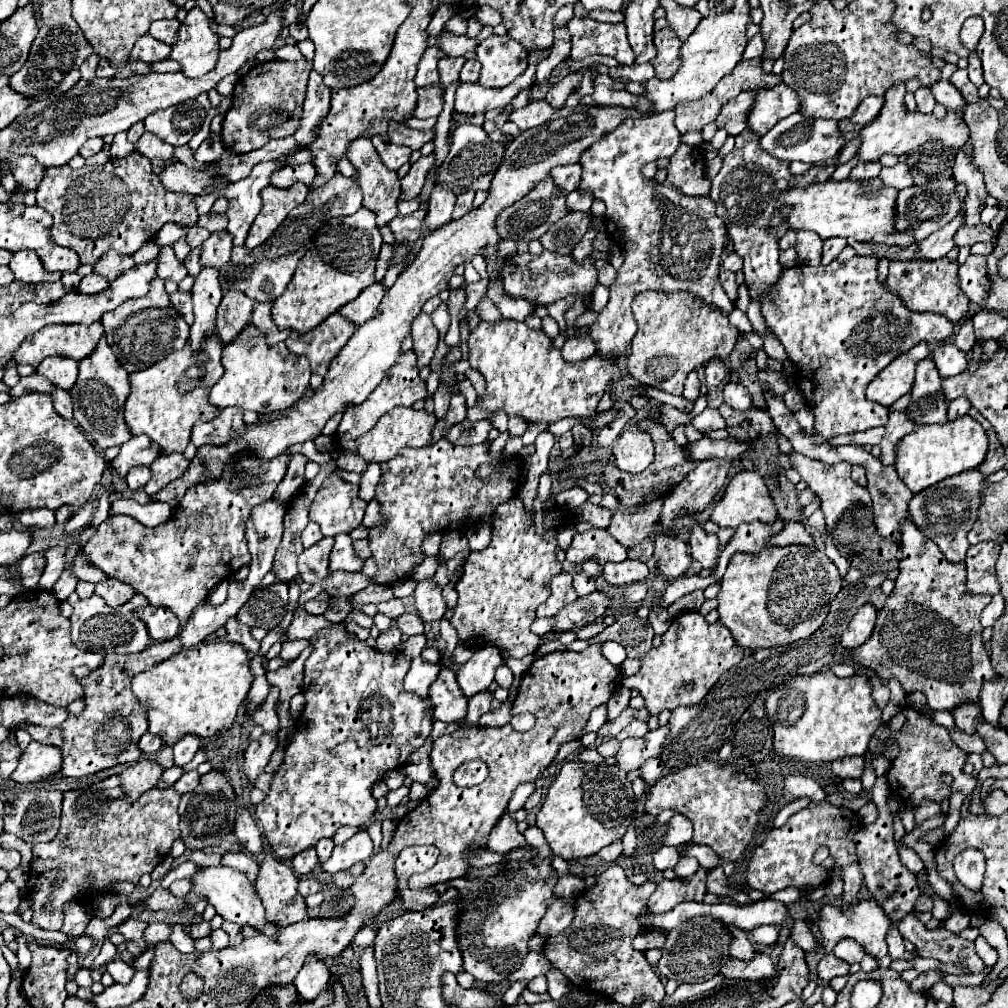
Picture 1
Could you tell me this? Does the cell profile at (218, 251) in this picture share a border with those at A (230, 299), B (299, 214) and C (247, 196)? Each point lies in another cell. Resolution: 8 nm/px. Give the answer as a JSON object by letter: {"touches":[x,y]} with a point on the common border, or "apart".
{"A":"apart","B":{"touches":[229,258]},"C":{"touches":[232,236]}}

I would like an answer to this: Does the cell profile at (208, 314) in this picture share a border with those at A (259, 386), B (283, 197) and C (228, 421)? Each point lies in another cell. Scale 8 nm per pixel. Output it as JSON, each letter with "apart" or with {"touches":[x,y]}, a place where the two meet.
{"A":"apart","B":"apart","C":"apart"}

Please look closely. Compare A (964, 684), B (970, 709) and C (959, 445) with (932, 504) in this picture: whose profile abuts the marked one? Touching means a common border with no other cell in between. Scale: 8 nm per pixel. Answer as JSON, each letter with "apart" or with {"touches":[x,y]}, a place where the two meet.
{"A":{"touches":[933,541]},"B":"apart","C":{"touches":[944,479]}}

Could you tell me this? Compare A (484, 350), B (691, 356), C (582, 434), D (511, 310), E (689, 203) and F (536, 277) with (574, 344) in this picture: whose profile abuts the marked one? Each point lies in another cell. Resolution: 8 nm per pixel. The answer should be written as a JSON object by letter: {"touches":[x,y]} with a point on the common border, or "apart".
{"A":{"touches":[577,362]},"B":"apart","C":"apart","D":"apart","E":{"touches":[593,343]},"F":"apart"}

